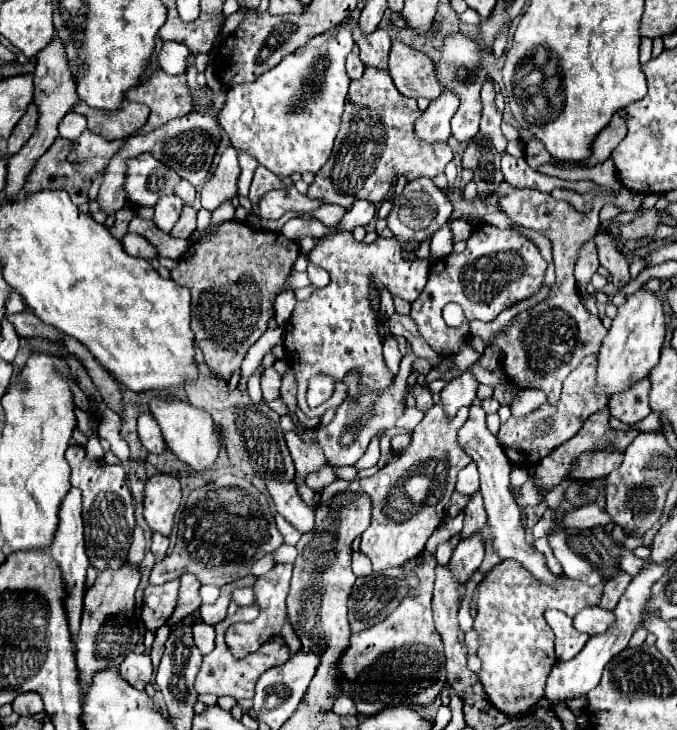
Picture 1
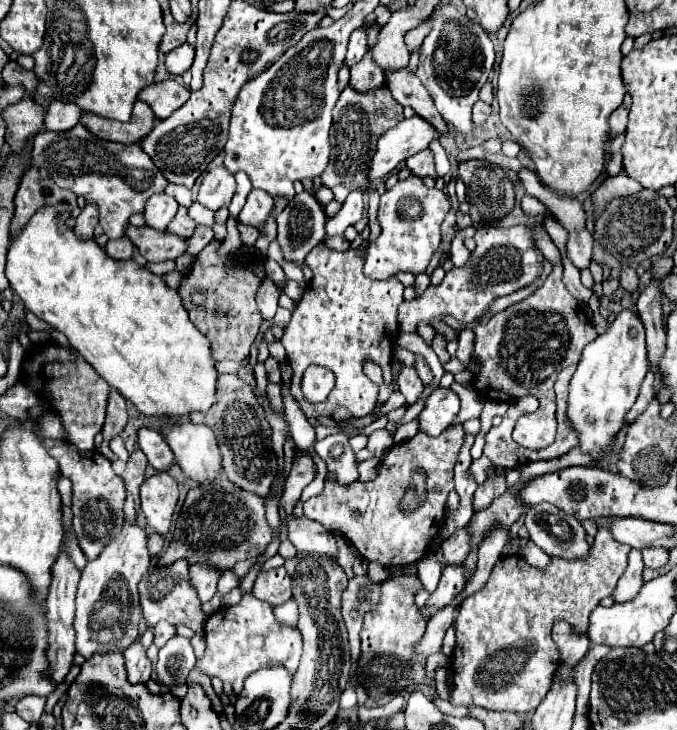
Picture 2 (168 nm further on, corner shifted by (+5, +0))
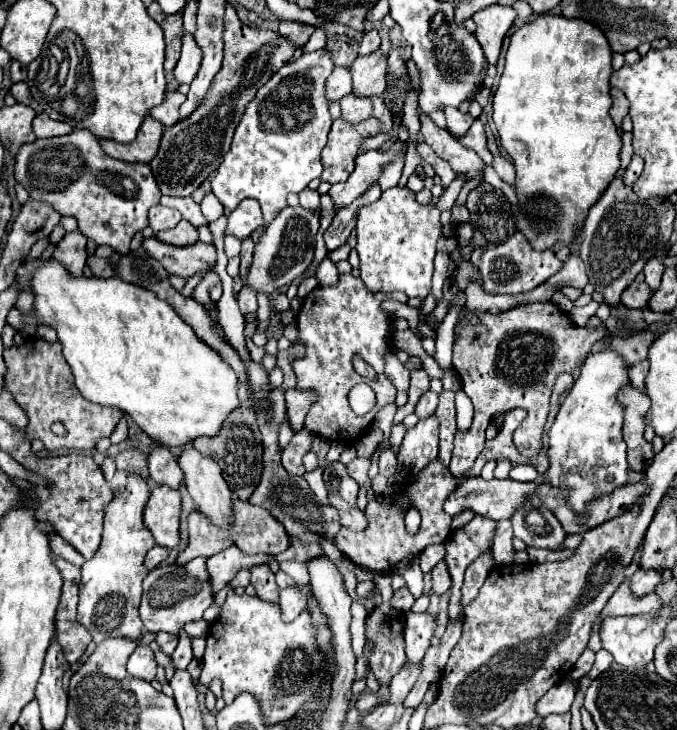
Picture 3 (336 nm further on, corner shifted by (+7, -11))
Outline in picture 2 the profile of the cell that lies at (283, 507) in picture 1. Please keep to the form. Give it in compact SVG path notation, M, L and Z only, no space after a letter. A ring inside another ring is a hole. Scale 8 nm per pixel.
M284 516L284 524L288 530L288 540L296 546L304 556L330 556L336 558L336 540L330 530L326 530L316 520L306 516Z

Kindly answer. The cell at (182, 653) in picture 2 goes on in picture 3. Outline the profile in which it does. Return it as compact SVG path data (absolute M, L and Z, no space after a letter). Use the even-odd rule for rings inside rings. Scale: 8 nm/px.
M182 633L178 637L178 647L172 653L174 669L186 669L190 661L192 661L192 639L188 633Z

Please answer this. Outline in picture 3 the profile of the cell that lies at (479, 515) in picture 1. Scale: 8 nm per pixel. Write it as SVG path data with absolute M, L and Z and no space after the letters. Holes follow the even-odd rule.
M440 561L432 571L432 593L444 595L450 589L450 585L452 585L452 581L448 575L448 567L444 561Z

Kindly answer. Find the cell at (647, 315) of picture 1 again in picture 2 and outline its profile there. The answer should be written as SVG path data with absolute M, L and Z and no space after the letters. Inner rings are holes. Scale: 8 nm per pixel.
M630 308L622 310L616 320L608 324L608 330L584 348L578 370L570 380L568 418L578 430L580 448L584 452L592 452L594 462L600 462L614 448L616 436L624 426L624 414L636 402L640 384L648 370L642 320Z

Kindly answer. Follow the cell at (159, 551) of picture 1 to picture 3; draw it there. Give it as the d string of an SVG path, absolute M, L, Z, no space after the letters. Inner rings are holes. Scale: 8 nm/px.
M156 545L156 547L152 547L152 549L148 551L148 555L146 555L146 559L144 559L144 565L146 565L148 569L154 569L154 567L158 567L162 561L166 561L166 557L168 557L168 549Z

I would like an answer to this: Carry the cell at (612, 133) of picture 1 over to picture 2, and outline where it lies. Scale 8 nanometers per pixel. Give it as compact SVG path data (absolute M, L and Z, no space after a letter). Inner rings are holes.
M626 94L626 98L624 98L624 102L622 102L622 106L618 108L618 110L614 110L612 112L612 116L610 116L610 140L612 138L616 138L620 132L624 132L626 130L626 120L628 120L628 110L630 110L630 96Z

